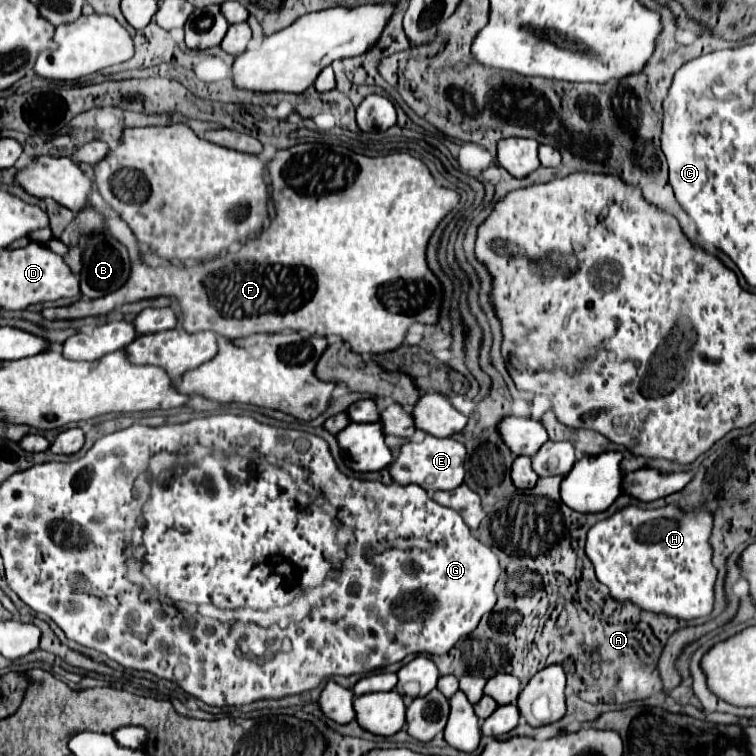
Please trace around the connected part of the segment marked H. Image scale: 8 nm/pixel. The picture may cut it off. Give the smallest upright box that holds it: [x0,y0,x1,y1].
[585,505,717,619]

